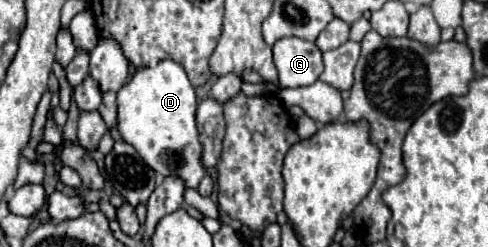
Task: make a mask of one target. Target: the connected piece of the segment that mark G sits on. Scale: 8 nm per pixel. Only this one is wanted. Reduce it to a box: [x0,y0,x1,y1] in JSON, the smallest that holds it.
[272,38,322,88]

